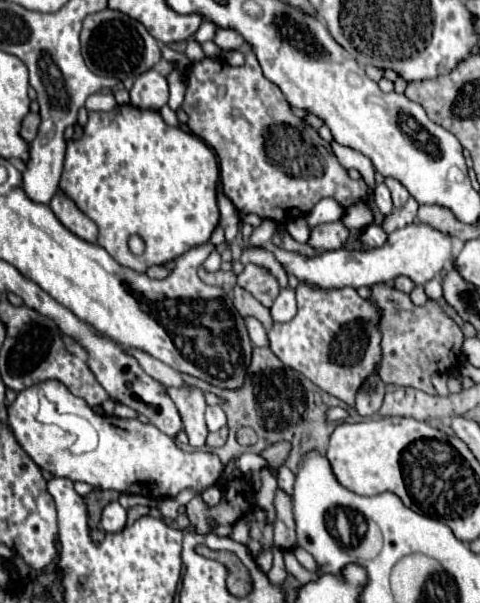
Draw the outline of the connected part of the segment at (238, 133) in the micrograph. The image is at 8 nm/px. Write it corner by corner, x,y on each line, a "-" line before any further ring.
254,51
246,53
242,67
232,67
220,59
196,61
186,71
186,93
182,109
188,115
188,127
206,145
212,145
220,161
220,179
224,195
234,203
240,215
256,213
260,219
282,221
288,217
308,215
322,197
336,199
342,207
350,207
362,201
368,193
364,179
350,179
348,171
338,163
330,143
326,143
316,129
304,123
304,119
292,113
284,93
264,77

